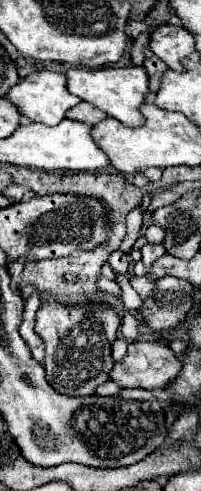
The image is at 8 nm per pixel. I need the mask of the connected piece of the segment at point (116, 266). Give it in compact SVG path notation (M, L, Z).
M116 250L110 254L108 263L112 267L113 271L122 275L126 275L129 269L128 257L120 250Z

